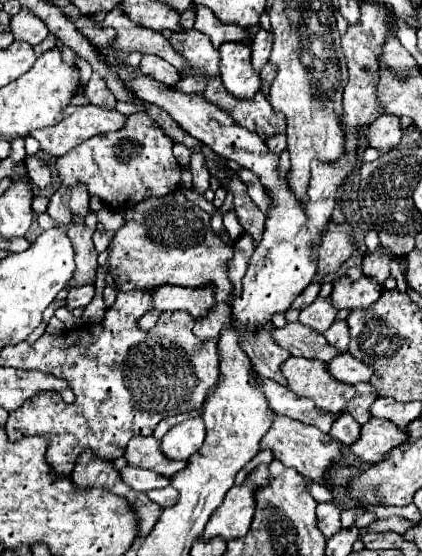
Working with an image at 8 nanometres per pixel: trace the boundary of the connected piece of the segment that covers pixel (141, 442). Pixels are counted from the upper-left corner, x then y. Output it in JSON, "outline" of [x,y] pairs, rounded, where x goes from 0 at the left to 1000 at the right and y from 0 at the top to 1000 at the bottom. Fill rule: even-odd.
{"outline":[[[320,782],[296,808],[301,836],[306,840],[329,840],[329,844],[358,844],[377,854],[405,858],[410,851],[429,847],[438,840],[438,833],[410,833],[400,826],[391,826],[391,818],[382,818],[377,808],[377,793],[367,786],[339,786],[339,782]]]}

